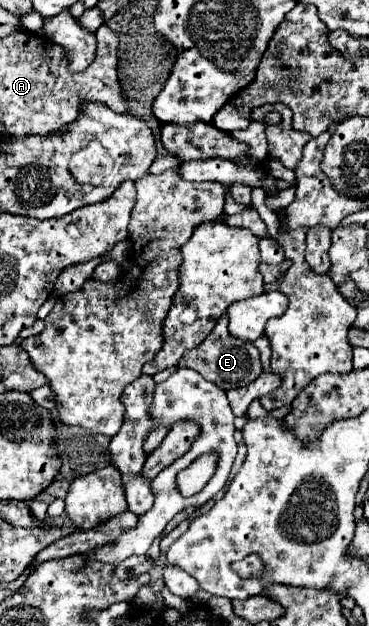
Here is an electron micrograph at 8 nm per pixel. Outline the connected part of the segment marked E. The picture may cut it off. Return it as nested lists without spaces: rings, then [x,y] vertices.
[[[223,315],[219,319],[215,329],[207,335],[207,339],[201,345],[197,345],[195,349],[191,349],[191,351],[187,351],[183,355],[183,359],[179,361],[179,367],[191,367],[191,369],[199,371],[207,381],[213,381],[215,385],[219,385],[225,391],[249,385],[261,373],[259,351],[251,343],[243,343],[243,341],[229,335],[229,331],[227,331],[227,315]]]

